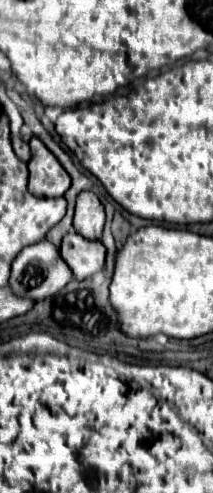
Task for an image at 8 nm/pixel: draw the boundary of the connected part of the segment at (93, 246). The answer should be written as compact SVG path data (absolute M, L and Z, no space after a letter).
M70 230L62 240L60 254L66 260L66 264L72 268L74 278L86 280L102 270L106 248L100 240L88 240L80 236L76 230Z

